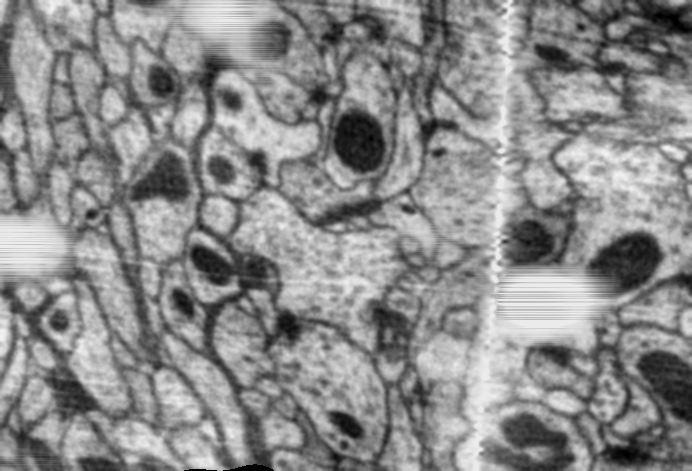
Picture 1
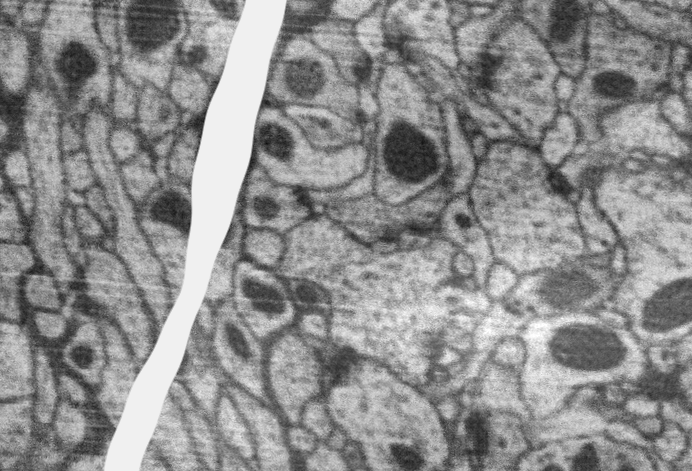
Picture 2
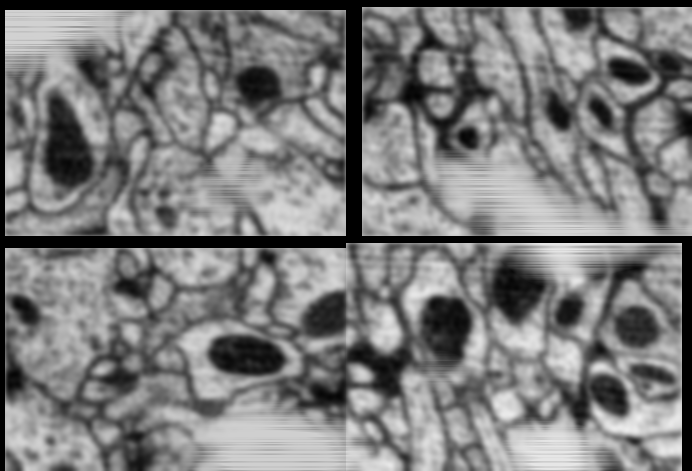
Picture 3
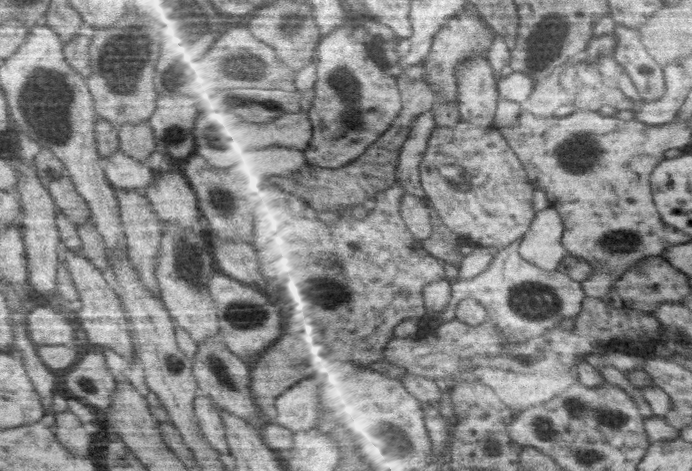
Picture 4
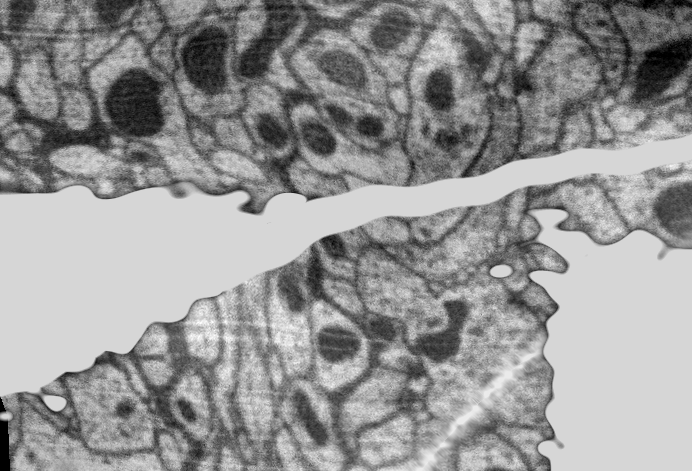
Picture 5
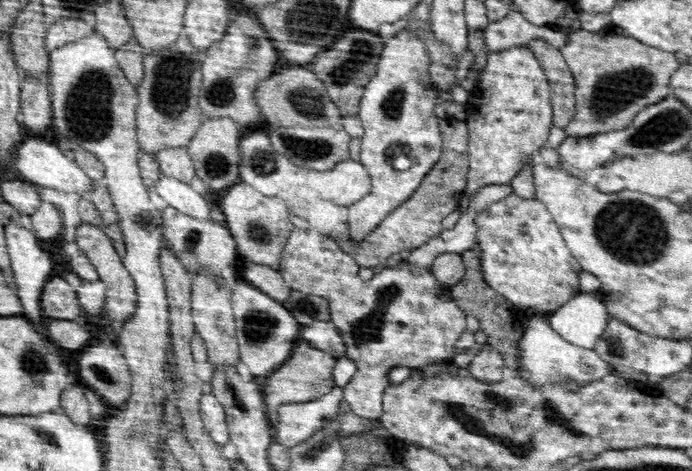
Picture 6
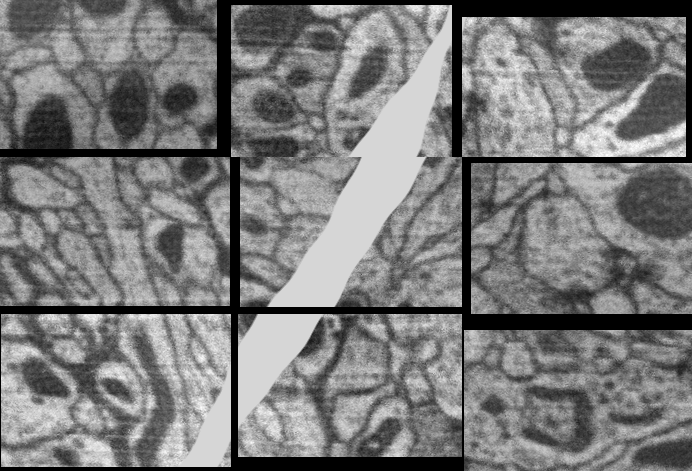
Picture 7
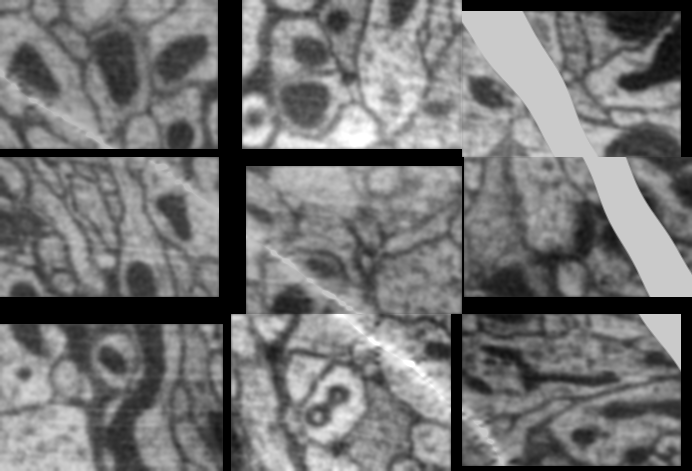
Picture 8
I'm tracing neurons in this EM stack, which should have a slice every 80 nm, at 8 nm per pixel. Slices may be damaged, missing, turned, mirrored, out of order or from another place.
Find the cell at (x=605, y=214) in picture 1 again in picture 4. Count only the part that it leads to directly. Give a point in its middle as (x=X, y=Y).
(x=597, y=174)

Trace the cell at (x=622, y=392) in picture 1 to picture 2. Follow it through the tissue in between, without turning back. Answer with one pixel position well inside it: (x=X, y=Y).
(x=670, y=444)

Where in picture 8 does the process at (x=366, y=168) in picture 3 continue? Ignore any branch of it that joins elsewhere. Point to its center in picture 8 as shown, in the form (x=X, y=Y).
(x=22, y=348)

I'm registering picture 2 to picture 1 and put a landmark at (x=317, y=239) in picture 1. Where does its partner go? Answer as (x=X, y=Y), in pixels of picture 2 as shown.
(x=367, y=262)

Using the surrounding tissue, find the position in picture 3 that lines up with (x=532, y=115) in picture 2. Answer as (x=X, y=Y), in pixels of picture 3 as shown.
(x=186, y=111)

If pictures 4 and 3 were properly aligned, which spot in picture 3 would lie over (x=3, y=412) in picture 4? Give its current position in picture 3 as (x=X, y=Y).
(x=388, y=169)

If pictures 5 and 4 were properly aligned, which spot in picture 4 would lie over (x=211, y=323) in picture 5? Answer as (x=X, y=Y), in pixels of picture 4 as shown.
(x=114, y=315)

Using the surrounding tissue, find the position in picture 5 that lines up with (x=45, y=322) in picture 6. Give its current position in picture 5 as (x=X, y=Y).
(x=133, y=361)

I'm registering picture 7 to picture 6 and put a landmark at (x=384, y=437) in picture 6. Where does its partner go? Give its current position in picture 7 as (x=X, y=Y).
(x=442, y=422)

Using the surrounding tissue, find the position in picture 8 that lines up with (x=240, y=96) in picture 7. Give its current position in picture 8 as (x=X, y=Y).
(x=280, y=31)

